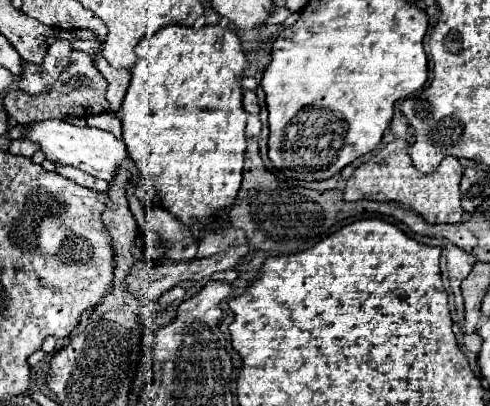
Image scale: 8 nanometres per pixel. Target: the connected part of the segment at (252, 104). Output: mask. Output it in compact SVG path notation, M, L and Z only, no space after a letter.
M243 90L243 108L249 112L249 114L259 114L259 104L257 104L257 96L253 90Z

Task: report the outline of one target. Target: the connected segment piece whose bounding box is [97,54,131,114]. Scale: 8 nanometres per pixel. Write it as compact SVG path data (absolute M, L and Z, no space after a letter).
M101 54L97 58L97 70L109 82L109 88L107 88L105 98L109 100L111 112L117 114L119 108L121 108L121 102L123 102L123 98L127 94L127 88L129 88L129 82L131 82L131 72L129 70L117 70L117 68L109 66L109 62L105 62L101 58Z

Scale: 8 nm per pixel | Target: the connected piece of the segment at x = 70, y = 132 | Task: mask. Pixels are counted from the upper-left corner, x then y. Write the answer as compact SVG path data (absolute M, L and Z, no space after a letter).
M45 120L45 122L31 122L25 128L23 134L25 140L39 144L39 150L45 154L47 160L55 162L55 164L63 164L63 166L75 166L95 178L103 178L103 180L113 180L117 166L127 158L127 150L125 144L117 138L113 138L111 132L99 130L99 128L79 128L73 126L65 120Z

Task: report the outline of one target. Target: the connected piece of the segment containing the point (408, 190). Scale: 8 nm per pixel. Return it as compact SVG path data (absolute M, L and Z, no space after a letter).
M393 140L379 154L375 154L373 162L363 164L353 172L347 180L347 188L343 192L343 200L375 200L375 202L401 202L405 208L417 212L429 224L457 224L465 222L467 214L461 208L461 192L459 182L463 176L463 168L457 158L445 158L441 166L431 174L421 174L409 158L409 142Z

